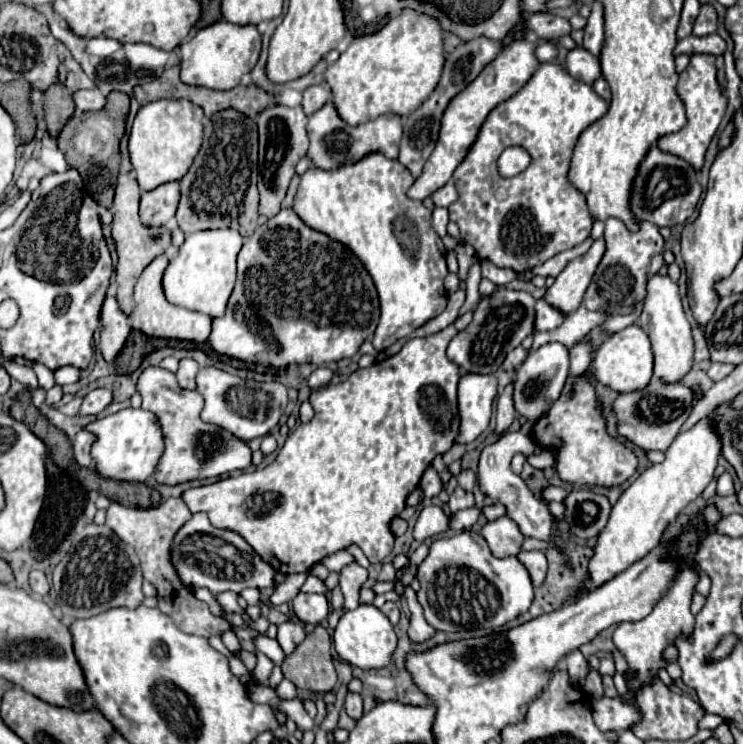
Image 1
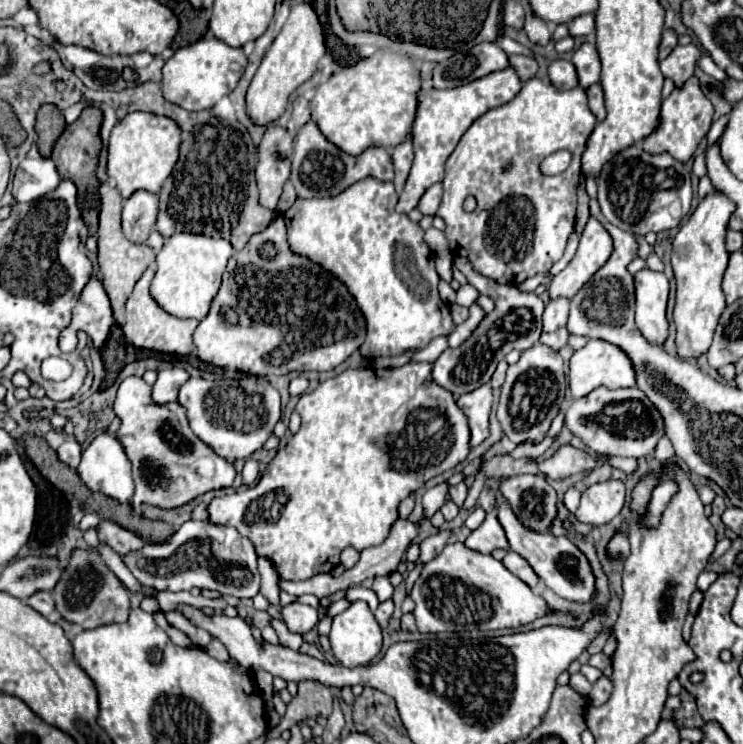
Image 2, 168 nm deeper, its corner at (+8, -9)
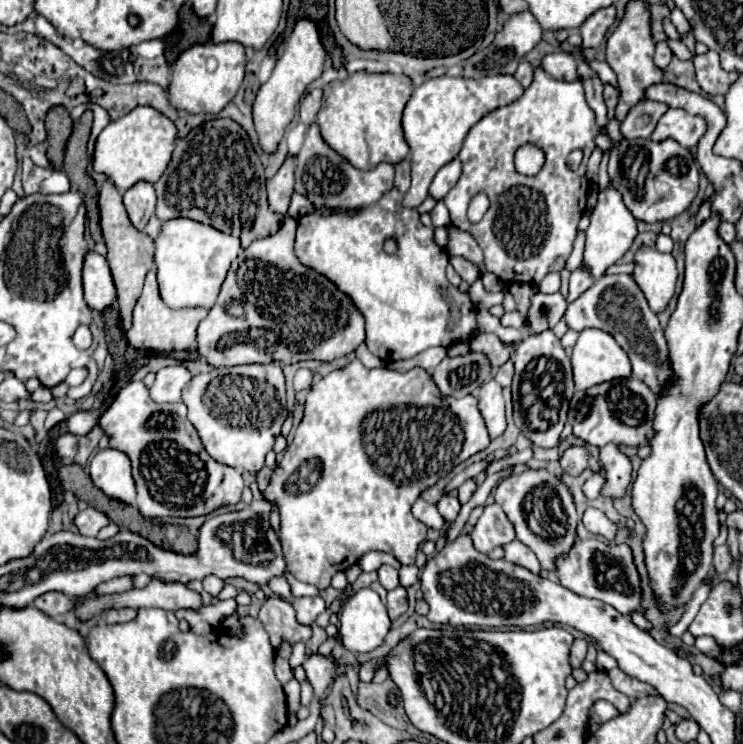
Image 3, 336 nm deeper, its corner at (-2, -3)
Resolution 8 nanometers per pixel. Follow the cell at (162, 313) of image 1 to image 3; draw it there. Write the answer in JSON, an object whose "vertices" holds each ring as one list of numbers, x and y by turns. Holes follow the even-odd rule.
{"vertices":[[152,268,146,276,146,284,142,290,142,296,136,302,134,308,134,324,126,332,126,338,130,346,134,348,146,348,146,350,158,350,158,352,172,352,172,350,188,350,196,344,196,328,200,320,206,318,204,308,188,308,188,310,172,310,168,308,160,294,158,294,158,282,156,282,156,268]]}

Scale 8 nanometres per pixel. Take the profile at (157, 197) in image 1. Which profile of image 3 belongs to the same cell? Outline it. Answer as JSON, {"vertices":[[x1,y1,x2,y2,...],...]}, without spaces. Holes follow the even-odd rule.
{"vertices":[[138,182,134,188,124,192,124,206,128,210,130,222,138,228,144,230,148,220,154,216,156,208,156,190,150,182]]}

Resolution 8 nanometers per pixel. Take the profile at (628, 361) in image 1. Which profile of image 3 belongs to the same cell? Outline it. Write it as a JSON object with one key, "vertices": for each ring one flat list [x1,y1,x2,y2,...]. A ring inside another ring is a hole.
{"vertices":[[588,328,580,332,580,338,572,352,572,368,574,368,576,390,586,390,602,382,632,376,632,364,630,364,628,354,618,346,618,342,608,332,602,332,596,328]]}

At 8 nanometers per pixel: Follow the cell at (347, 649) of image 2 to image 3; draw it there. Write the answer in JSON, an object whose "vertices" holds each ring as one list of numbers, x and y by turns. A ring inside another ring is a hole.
{"vertices":[[372,588,352,594,340,614,342,644,350,652,366,654,384,644,390,630,390,618,380,596]]}

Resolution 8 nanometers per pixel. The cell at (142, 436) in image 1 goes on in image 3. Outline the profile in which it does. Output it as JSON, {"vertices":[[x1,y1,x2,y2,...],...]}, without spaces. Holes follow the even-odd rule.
{"vertices":[[104,448,98,450,98,454,90,462,90,478,106,492,106,496,122,500,126,504,136,502,136,484,132,478,132,466,130,458,116,450,116,448]]}

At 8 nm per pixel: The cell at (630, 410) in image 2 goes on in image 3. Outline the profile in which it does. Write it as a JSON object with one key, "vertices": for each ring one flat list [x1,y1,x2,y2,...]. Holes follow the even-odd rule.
{"vertices":[[638,378,628,380,610,380,594,388,576,392,570,400,568,422,574,428,574,436,582,442,602,448,608,442,626,444,638,448,648,444,654,438,654,416,656,416,656,394,642,384]]}

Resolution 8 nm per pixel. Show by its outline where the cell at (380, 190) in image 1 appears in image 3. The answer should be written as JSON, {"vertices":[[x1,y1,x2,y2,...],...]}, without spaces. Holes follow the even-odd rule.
{"vertices":[[398,188,386,192,376,204,360,208,354,216,342,214,338,208,316,206,298,220,294,252,302,264,334,280,334,284,358,304,358,310,366,318,366,346,384,362,412,358,426,348,450,346,458,340,470,340,472,334,476,334,474,302,446,280,448,252,434,242,434,228,424,226,416,210,406,210,402,206,402,192],[388,238,396,240,398,250,394,254,384,250]]}

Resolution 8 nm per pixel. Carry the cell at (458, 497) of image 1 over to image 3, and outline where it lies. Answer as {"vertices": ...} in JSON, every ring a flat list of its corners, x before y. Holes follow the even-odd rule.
{"vertices":[[444,496,438,504,438,512,442,514,442,518,446,520,446,522,454,522,456,520,456,516,458,516,458,512,460,512,460,502,458,502,458,498,456,496]]}

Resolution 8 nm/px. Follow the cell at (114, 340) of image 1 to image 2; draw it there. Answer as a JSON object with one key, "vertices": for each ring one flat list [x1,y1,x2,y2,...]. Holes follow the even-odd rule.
{"vertices":[[92,276,80,294,80,300,72,312,70,325,60,334,59,347,64,351,75,349,78,344,77,332,82,330,92,338,96,348,102,348,112,324,114,318,108,294,102,282,96,276]]}

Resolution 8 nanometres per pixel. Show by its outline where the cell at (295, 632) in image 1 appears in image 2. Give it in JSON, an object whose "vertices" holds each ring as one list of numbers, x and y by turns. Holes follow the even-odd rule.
{"vertices":[[272,618,270,620,270,626,276,630,276,634,278,634,278,638,280,638,280,644,282,646,286,646,286,648,292,648,292,650,298,650,300,646,302,646,302,636,300,634,292,634,288,628,286,628,286,624,282,622,282,620,278,620,278,618]]}

